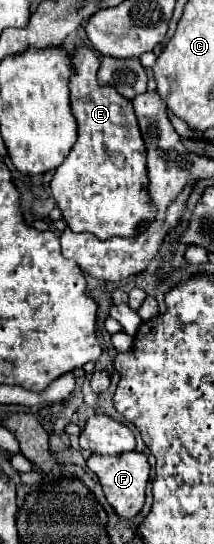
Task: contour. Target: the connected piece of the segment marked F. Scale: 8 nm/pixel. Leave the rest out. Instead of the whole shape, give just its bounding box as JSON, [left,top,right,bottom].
[87,451,149,521]

